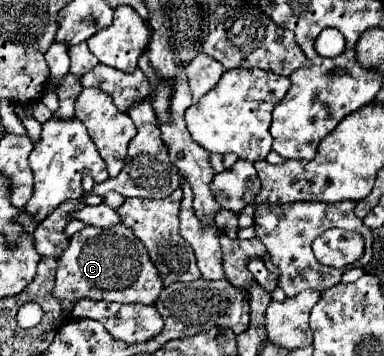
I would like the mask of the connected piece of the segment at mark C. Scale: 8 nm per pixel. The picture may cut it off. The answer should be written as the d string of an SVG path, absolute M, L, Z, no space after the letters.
M116 225L112 229L84 227L80 233L70 237L70 245L58 259L56 271L56 297L62 301L64 313L70 315L72 301L68 297L88 297L118 303L146 303L152 305L164 283L158 269L150 261L150 255L140 239L134 237L132 229L126 225Z

